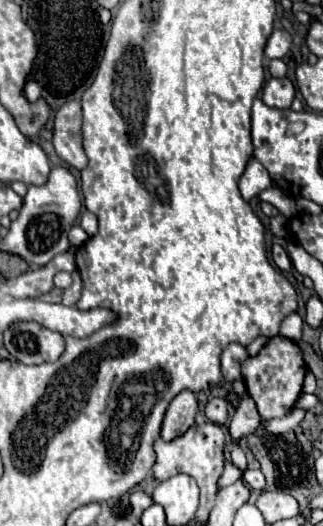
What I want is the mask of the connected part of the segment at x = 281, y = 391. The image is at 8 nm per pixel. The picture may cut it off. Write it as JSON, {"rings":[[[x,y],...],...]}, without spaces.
{"rings":[[[275,336],[261,348],[257,356],[251,356],[243,362],[241,372],[245,378],[245,386],[257,404],[261,418],[271,420],[271,418],[287,416],[291,412],[295,400],[301,394],[307,366],[301,348],[293,340],[283,340],[281,336]]]}

